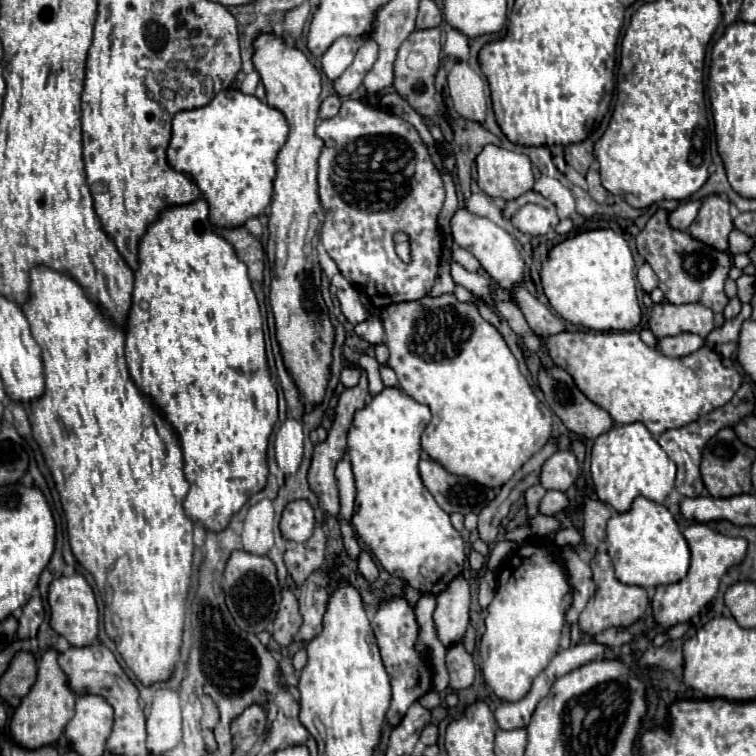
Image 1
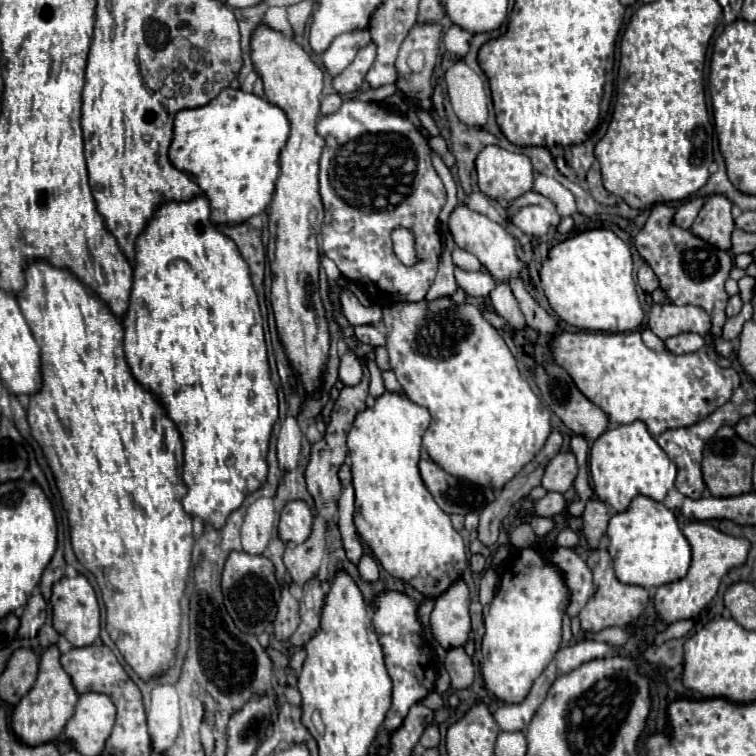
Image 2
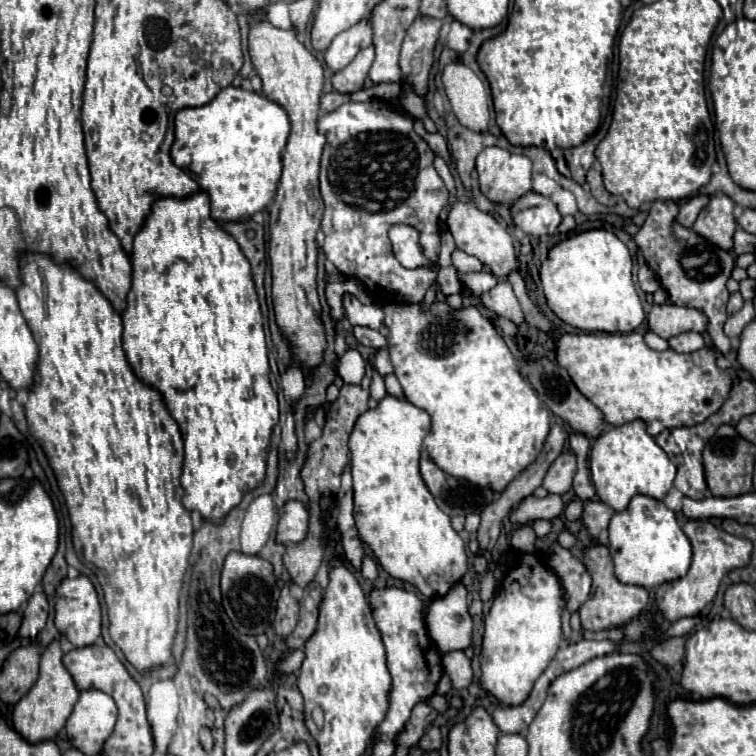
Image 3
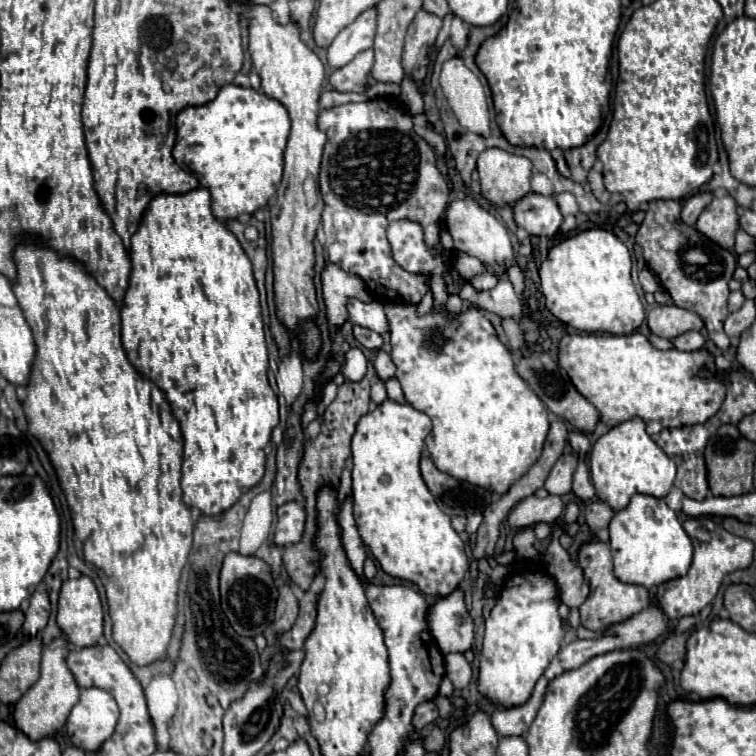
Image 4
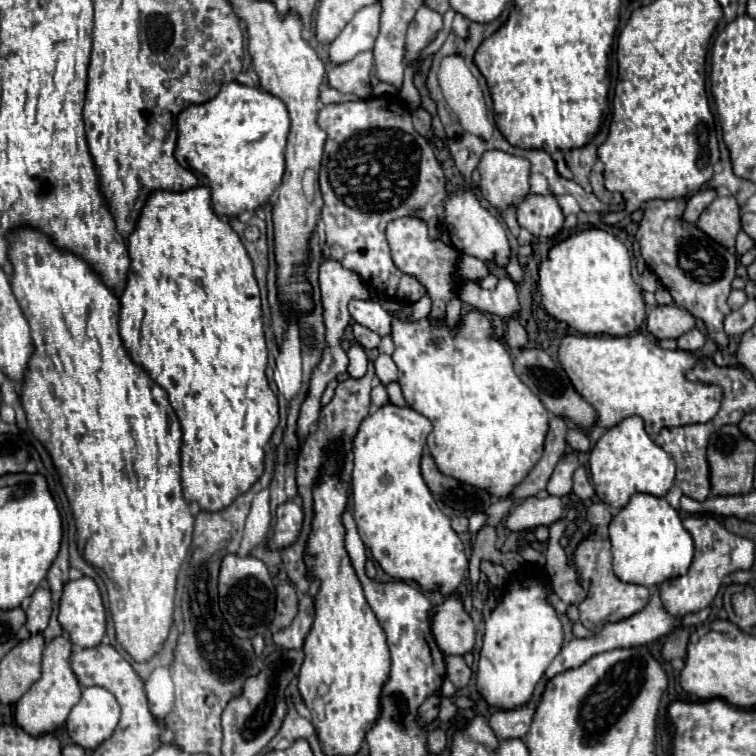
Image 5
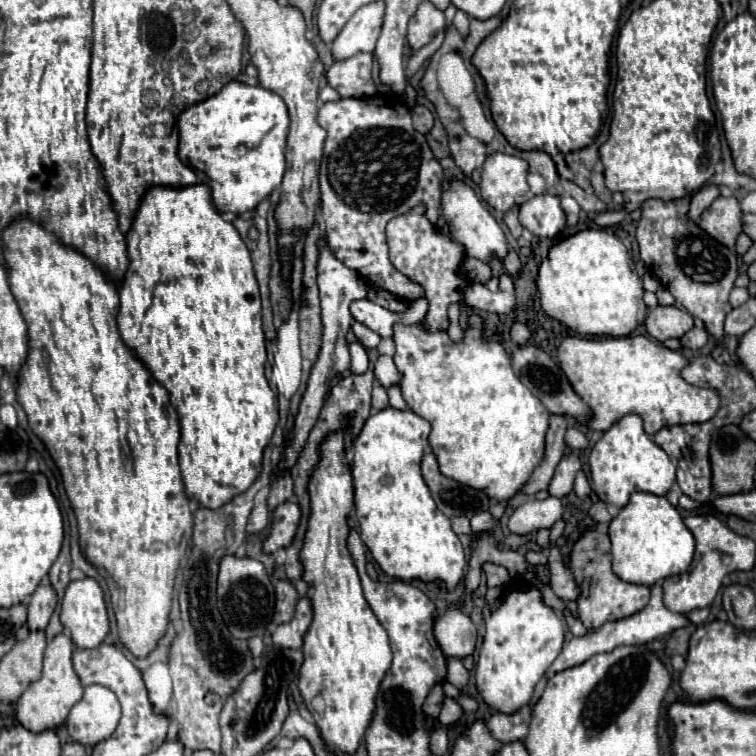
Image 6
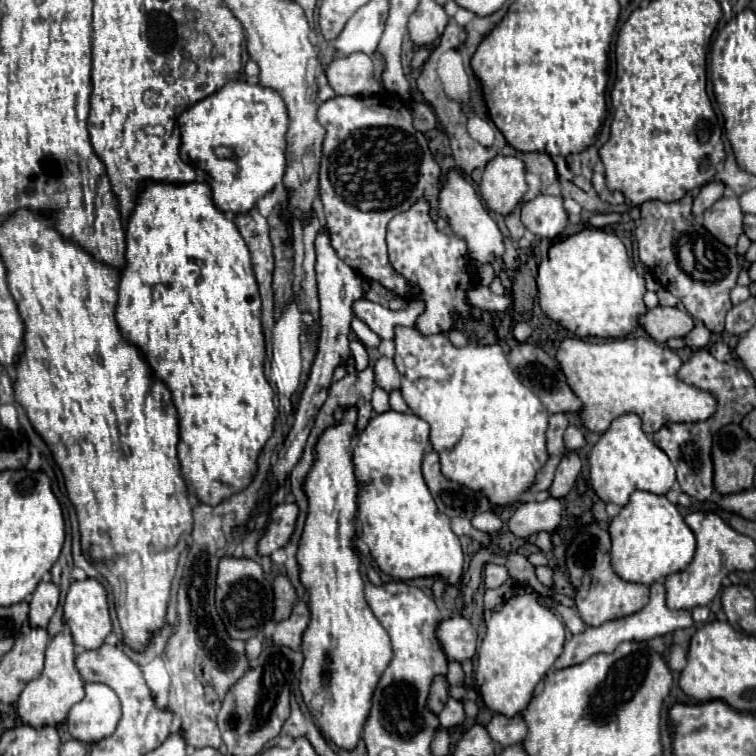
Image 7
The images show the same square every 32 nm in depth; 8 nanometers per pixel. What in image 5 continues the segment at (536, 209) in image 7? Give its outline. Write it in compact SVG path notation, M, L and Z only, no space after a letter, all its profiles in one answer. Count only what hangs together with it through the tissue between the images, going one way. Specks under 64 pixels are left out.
M528 196L518 204L518 222L534 236L552 238L564 226L562 210L556 196Z

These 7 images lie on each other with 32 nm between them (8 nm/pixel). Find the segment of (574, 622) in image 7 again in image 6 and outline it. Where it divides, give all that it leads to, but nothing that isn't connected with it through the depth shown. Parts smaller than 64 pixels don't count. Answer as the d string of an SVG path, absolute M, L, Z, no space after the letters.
M565 609L563 614L566 618L568 628L574 636L582 636L586 634L587 629L584 627L582 622L578 618L573 617L568 609Z

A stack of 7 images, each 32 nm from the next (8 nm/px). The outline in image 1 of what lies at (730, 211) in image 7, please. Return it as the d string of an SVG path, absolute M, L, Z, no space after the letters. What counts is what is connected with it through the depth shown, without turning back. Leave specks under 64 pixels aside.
M716 194L704 198L696 220L688 228L690 234L708 246L714 246L716 250L728 250L728 236L734 230L728 210L728 200L722 200Z

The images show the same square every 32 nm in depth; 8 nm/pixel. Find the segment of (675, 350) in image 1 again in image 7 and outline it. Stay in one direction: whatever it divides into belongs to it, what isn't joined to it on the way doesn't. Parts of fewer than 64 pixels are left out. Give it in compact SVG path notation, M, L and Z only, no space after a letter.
M696 322L696 326L692 328L692 332L686 334L686 344L688 344L692 350L706 348L706 344L710 342L710 336L712 336L712 332L710 332L702 322Z

